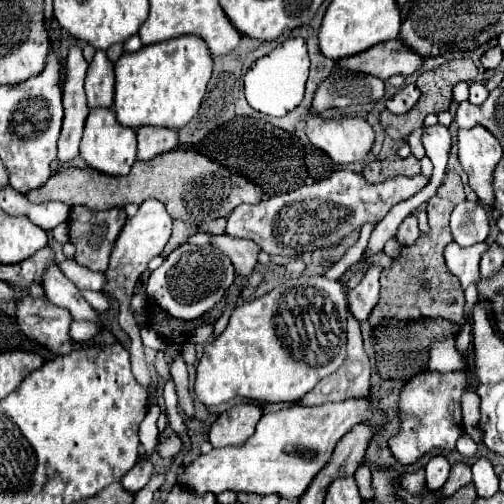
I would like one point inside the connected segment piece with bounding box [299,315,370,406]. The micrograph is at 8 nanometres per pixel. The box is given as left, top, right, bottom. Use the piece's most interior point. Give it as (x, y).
(352, 379)

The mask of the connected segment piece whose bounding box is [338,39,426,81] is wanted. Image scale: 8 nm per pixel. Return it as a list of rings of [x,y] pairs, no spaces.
[[[400,39],[386,41],[370,47],[364,53],[358,53],[354,57],[338,61],[338,67],[346,67],[348,71],[364,71],[368,75],[374,75],[378,79],[390,79],[392,75],[404,75],[418,71],[424,65],[422,55],[414,55],[414,51],[408,51]]]

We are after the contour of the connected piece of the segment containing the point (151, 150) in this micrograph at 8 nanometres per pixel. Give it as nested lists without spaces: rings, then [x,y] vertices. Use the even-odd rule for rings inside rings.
[[[138,127],[138,159],[150,161],[156,155],[168,153],[178,147],[178,135],[166,127]]]

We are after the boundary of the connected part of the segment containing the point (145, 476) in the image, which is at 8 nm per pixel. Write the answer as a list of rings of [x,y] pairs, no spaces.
[[[138,459],[138,463],[122,477],[120,485],[126,489],[126,491],[132,491],[132,493],[138,493],[138,489],[142,489],[150,477],[154,475],[154,467],[148,459]]]

